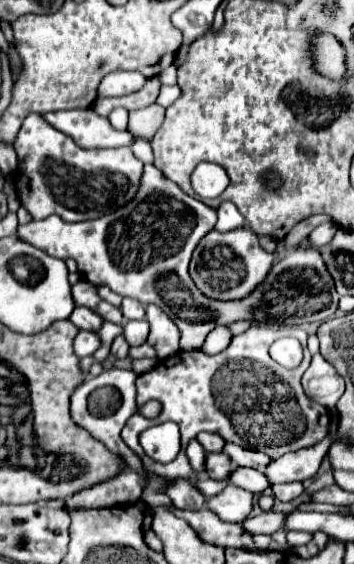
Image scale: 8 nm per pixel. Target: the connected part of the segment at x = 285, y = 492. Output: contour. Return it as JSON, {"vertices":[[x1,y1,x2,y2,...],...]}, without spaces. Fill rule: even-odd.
{"vertices":[[290,482,290,484,274,484,272,486,272,492,274,492,274,498,278,500,294,500,302,494,302,484,300,482]]}

